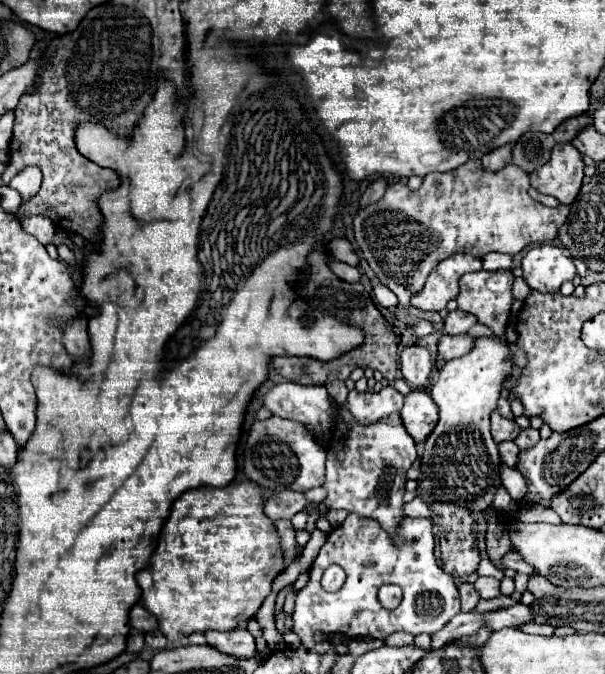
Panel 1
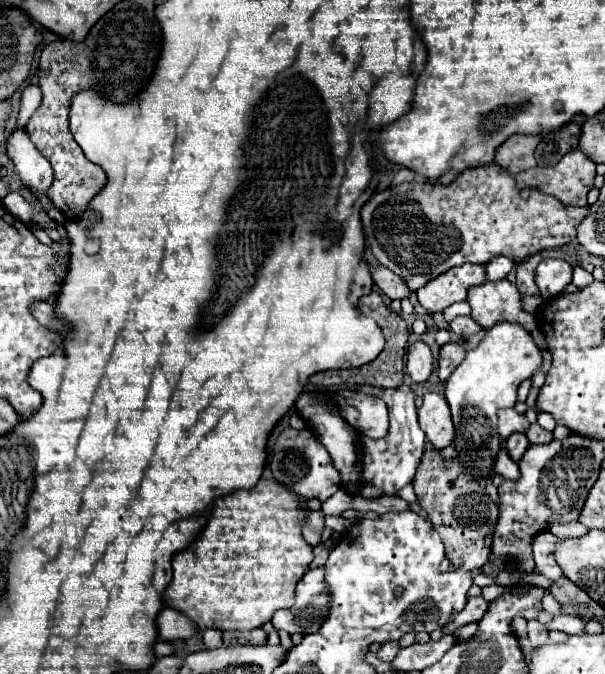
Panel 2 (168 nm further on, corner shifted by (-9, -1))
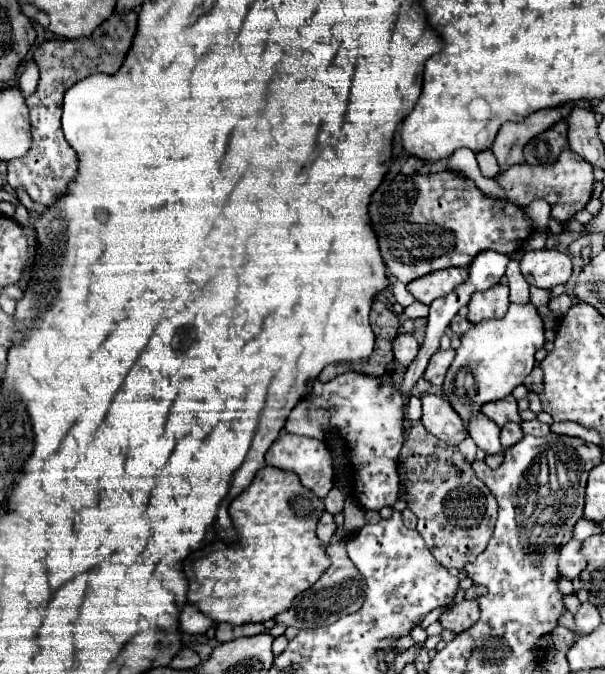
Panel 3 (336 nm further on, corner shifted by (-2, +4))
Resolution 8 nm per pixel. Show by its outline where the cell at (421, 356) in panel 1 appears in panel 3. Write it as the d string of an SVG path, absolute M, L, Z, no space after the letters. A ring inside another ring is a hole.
M398 334L394 340L392 340L392 352L394 352L394 358L402 364L402 366L408 366L416 354L418 354L418 342L412 334Z

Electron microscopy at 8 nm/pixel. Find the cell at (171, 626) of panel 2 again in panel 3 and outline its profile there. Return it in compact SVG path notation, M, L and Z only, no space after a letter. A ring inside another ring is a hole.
M188 604L184 606L184 612L180 616L180 626L186 634L204 634L210 626L214 626L214 622L208 616L204 616L196 606Z

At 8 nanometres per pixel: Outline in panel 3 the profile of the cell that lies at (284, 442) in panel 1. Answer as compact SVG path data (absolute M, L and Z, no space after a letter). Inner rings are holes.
M282 432L274 444L266 452L266 464L292 470L300 476L300 482L312 490L318 498L324 498L334 488L334 468L332 468L332 456L328 452L328 446L320 440L312 440L308 436L296 436L290 432Z

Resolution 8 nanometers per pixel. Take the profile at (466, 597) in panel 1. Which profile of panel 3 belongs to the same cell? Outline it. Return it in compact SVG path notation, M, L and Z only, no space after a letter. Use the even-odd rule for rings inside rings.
M464 600L460 604L452 604L440 618L440 624L454 632L454 634L460 634L464 630L468 630L476 620L480 618L480 610L478 610L478 604L476 600Z

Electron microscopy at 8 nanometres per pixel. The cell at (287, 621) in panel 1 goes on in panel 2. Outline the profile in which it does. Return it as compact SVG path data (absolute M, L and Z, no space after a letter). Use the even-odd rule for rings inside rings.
M323 567L307 571L297 583L295 605L291 609L277 611L271 619L275 629L283 629L287 633L309 633L315 629L323 609L323 599L319 593L325 593Z

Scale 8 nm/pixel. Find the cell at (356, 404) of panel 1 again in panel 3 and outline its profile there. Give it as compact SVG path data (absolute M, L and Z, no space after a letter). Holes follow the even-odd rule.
M392 368L376 378L360 372L344 372L330 382L316 380L312 394L306 396L288 416L286 430L292 434L310 436L326 442L330 434L338 434L348 448L350 468L350 496L364 510L380 510L384 506L394 506L398 500L400 478L398 478L398 454L406 438L406 404L396 392L396 382L392 380Z

